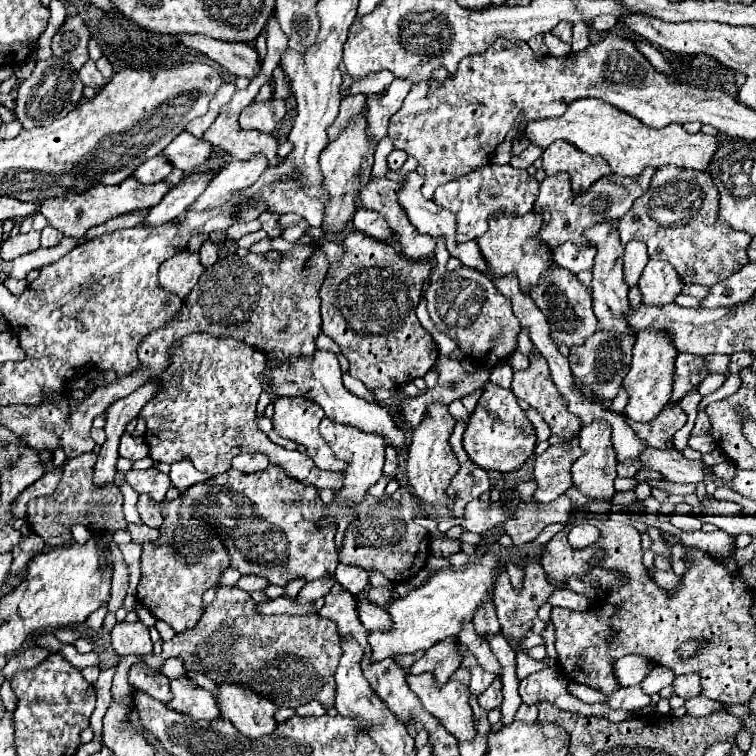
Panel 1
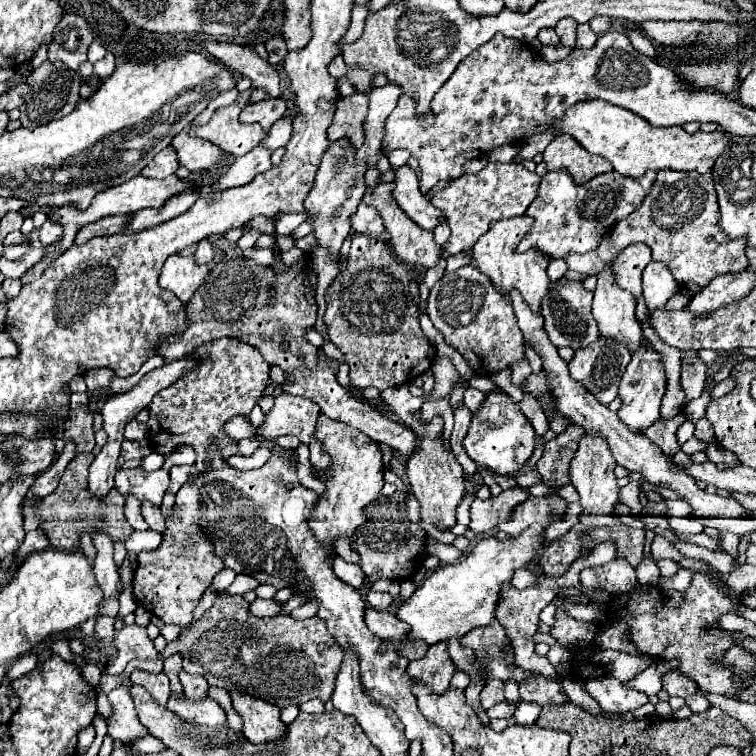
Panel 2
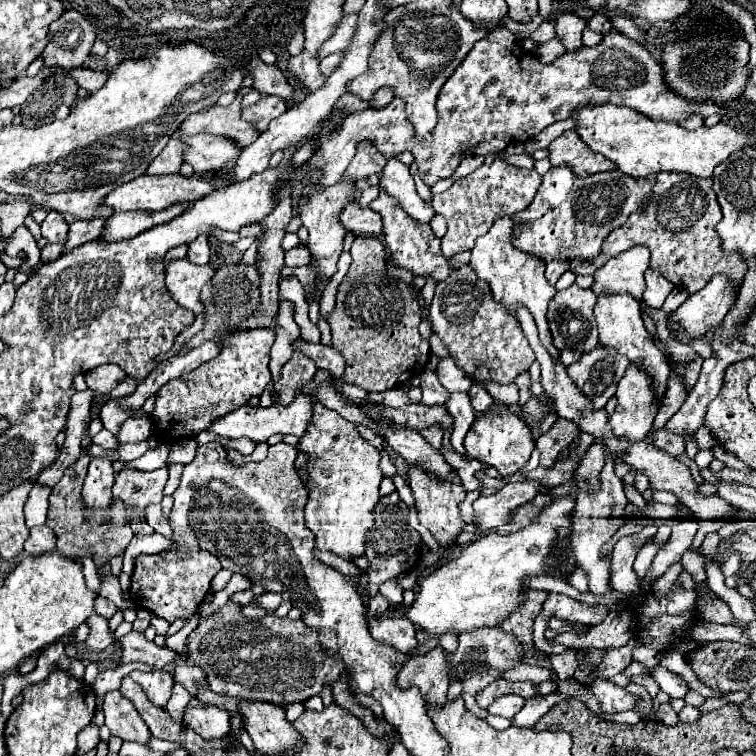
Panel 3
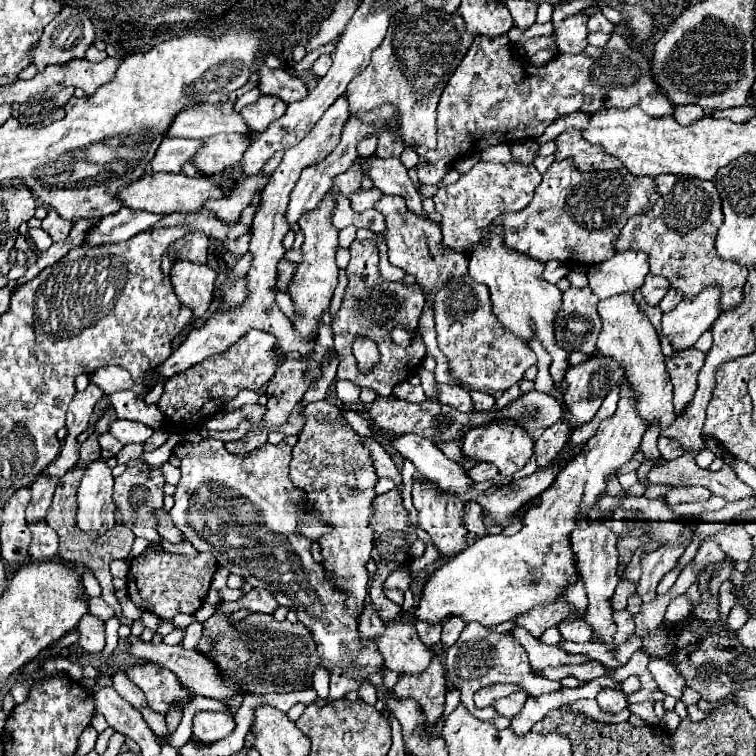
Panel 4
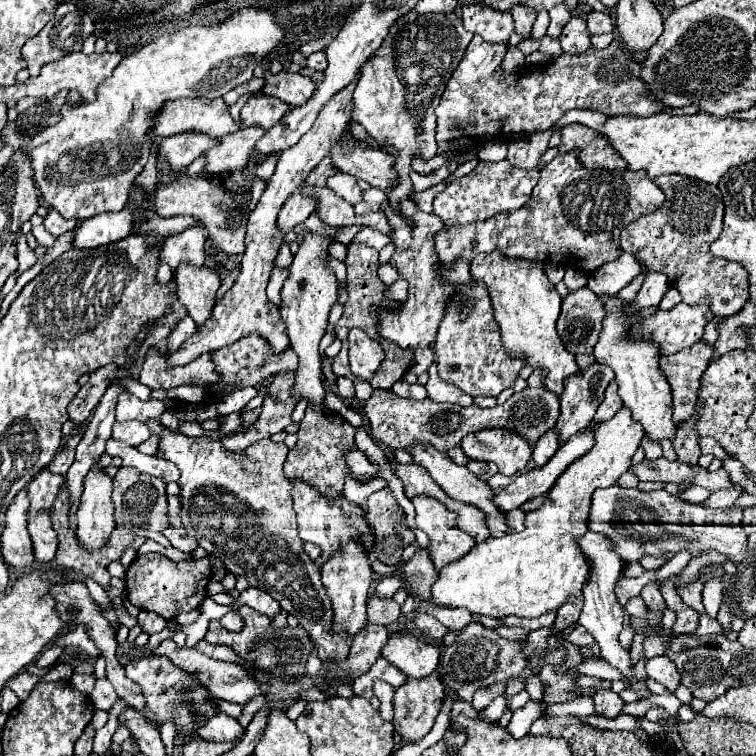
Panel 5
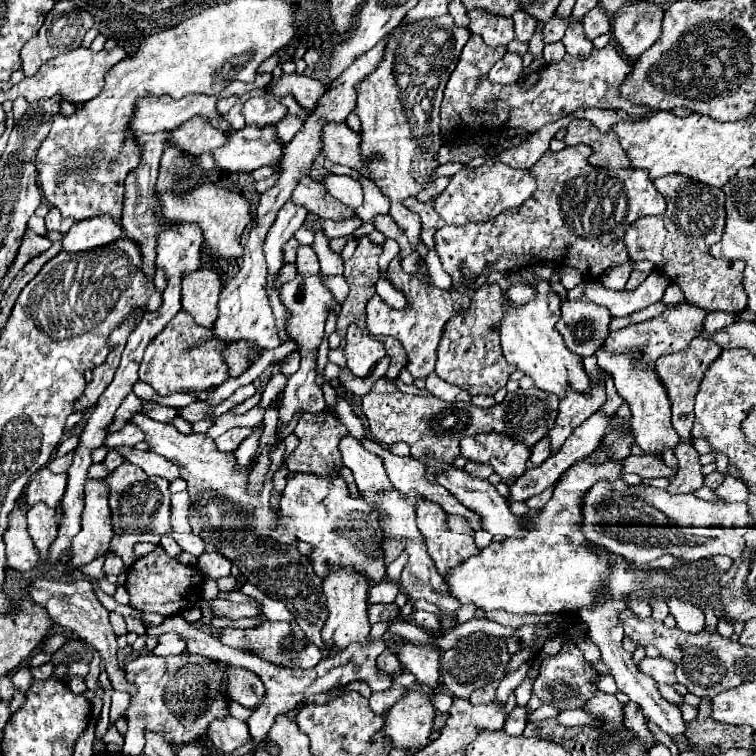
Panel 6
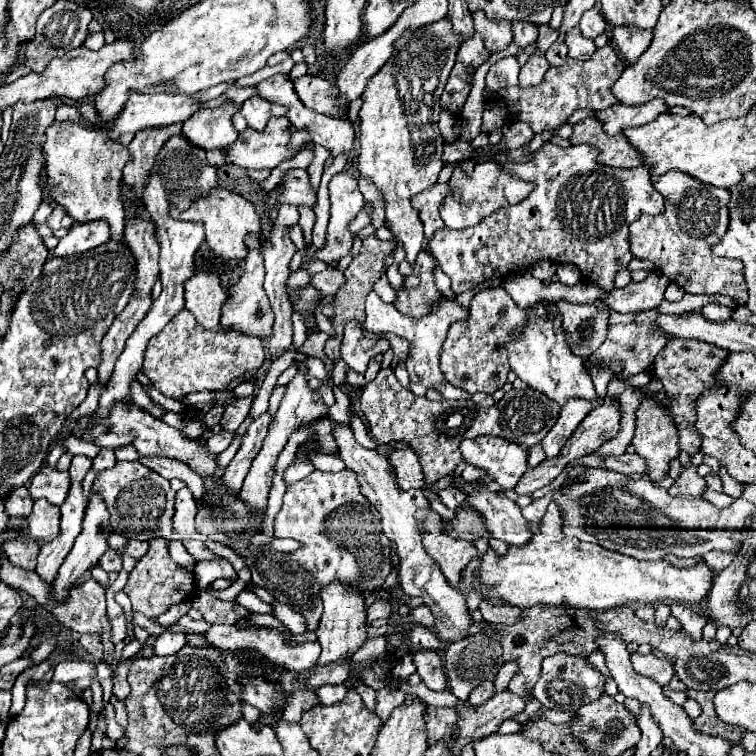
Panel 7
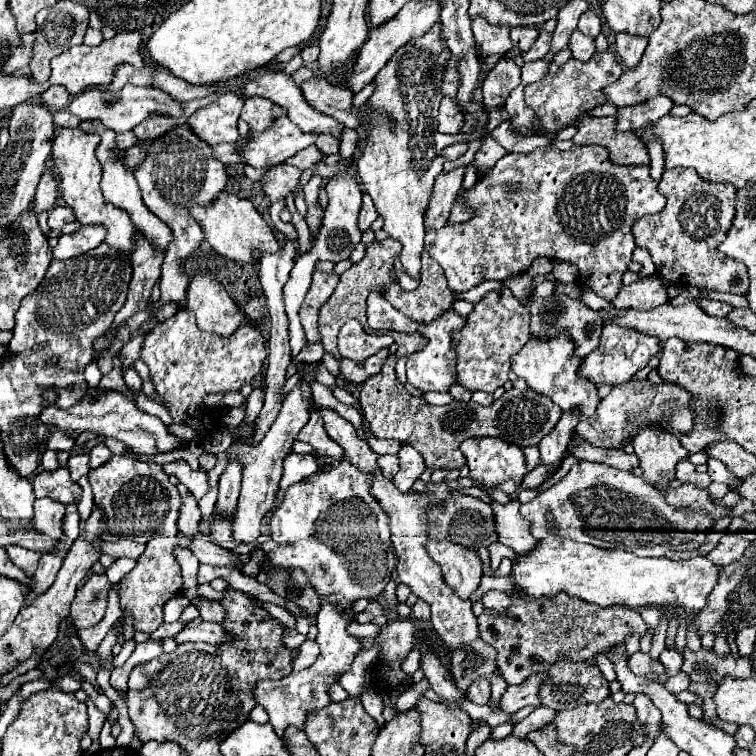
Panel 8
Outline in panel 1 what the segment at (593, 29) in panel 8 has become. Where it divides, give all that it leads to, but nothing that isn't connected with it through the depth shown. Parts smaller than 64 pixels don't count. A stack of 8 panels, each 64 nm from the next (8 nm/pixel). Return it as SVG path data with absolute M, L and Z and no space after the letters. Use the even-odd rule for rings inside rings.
M610 14L596 16L596 20L592 20L592 28L596 28L596 32L608 32L616 26L616 22L618 22L618 18L610 16Z

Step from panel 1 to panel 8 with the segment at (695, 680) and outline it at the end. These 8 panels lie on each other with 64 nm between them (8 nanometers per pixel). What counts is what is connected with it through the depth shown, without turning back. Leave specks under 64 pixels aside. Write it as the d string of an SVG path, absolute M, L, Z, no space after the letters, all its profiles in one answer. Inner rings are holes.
M636 652L628 658L628 668L634 674L646 674L646 672L654 672L654 674L664 674L664 666L660 662L654 662L648 654L644 652Z

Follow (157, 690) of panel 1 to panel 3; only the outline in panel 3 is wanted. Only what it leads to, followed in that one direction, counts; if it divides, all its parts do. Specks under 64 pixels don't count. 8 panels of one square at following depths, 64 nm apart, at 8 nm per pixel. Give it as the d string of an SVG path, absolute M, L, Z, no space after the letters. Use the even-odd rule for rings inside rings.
M152 670L152 672L130 672L130 678L140 684L148 696L148 700L152 700L152 704L156 704L158 708L166 706L166 700L172 696L172 686L174 680L166 670Z

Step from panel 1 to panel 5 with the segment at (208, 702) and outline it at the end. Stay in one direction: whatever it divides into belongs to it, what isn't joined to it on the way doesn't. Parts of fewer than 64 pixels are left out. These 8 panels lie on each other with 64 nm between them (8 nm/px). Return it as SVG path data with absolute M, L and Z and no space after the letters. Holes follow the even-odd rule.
M218 714L218 716L212 716L210 720L206 720L204 726L198 728L196 732L200 738L204 738L208 742L236 744L244 736L244 726L226 714Z

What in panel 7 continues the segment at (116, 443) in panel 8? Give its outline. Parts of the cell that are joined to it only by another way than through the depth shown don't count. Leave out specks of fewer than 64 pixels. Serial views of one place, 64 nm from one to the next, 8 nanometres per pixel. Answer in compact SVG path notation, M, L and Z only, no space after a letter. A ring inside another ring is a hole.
M132 445L122 446L114 450L117 460L134 461L138 460L139 454Z

